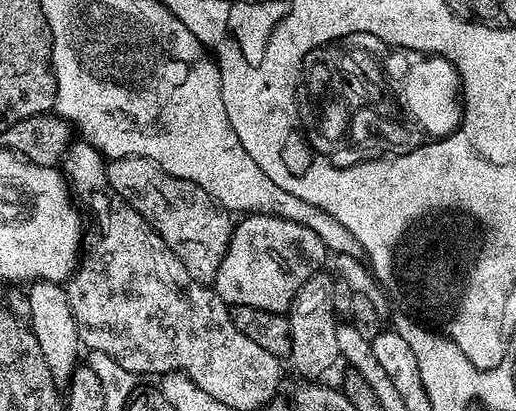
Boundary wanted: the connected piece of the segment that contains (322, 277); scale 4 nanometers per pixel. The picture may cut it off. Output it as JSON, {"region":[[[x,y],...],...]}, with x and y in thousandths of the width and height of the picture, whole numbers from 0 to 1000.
{"region":[[[618,659],[609,667],[607,674],[601,674],[597,679],[597,689],[589,689],[589,698],[581,698],[581,708],[574,718],[574,727],[568,737],[562,740],[562,759],[558,764],[562,776],[562,793],[566,796],[566,854],[562,856],[558,878],[560,886],[570,886],[570,898],[574,905],[579,908],[581,915],[585,915],[585,922],[624,922],[630,917],[624,917],[630,912],[632,905],[638,903],[640,895],[645,893],[647,886],[657,886],[659,871],[655,864],[655,847],[651,844],[651,805],[655,803],[659,781],[657,774],[651,769],[645,737],[643,737],[643,703],[645,703],[645,689],[649,676],[645,672],[638,672],[632,667],[632,659]]]}

